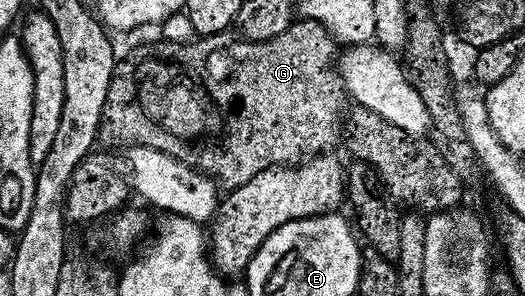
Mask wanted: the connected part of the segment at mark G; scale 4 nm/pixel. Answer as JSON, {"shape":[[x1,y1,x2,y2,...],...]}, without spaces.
{"shape":[[307,20,293,21,292,27,269,42,247,42,242,37,233,36,231,33,206,34,197,37,197,42,152,42,149,46,140,46,133,54,128,54,116,63,116,71,112,74,110,88,106,92,106,104,100,113,100,134,108,137,112,142,128,142,132,146,145,146,154,148,158,152,166,152,174,156,179,162,193,166,211,176,221,185,229,189,236,189,253,179,258,172,265,171,271,166,285,164,299,164,309,158,316,157,333,149,332,145,342,138,342,123,346,118,346,91,344,82,337,70,338,42,328,30,320,23]]}

